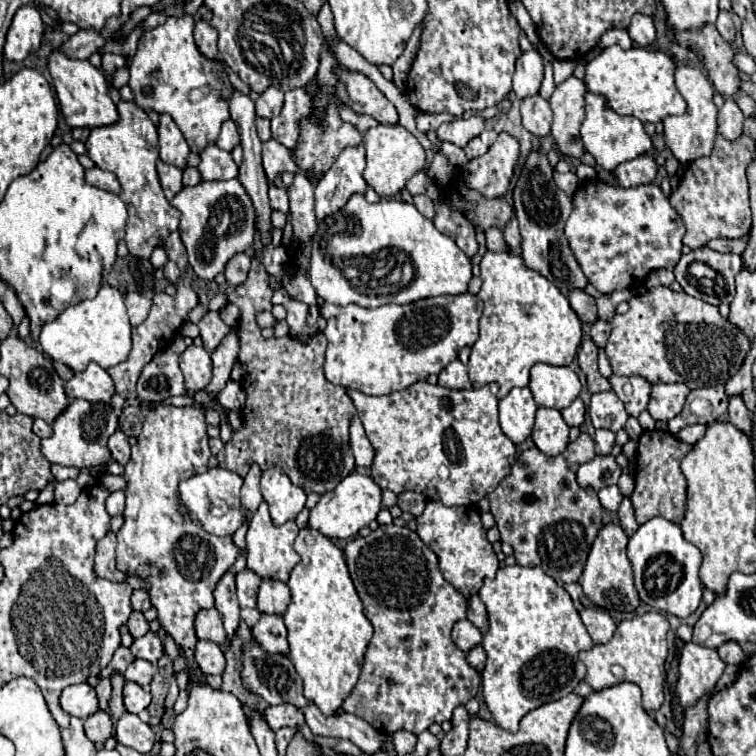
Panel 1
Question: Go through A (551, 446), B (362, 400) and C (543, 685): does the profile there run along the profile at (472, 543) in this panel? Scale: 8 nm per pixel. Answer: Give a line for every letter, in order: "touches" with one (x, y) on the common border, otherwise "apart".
A: apart
B: touches (452, 505)
C: touches (488, 577)

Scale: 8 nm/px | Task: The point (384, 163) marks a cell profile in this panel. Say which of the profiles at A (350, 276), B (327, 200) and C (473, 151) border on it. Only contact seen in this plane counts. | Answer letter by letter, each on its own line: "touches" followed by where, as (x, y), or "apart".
A: touches (390, 197)
B: touches (364, 177)
C: apart

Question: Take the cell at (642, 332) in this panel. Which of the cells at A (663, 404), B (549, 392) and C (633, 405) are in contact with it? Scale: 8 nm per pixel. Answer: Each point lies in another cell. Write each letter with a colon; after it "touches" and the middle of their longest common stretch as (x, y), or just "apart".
A: touches (673, 382)
B: apart
C: touches (634, 374)

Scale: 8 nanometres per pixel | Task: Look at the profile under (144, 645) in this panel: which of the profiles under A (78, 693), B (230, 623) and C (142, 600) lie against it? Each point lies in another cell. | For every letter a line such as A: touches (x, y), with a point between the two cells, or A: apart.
A: apart
B: apart
C: apart

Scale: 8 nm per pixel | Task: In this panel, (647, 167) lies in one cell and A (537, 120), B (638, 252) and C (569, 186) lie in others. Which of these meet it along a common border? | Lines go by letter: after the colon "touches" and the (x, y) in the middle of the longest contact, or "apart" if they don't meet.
A: apart
B: touches (634, 186)
C: apart

